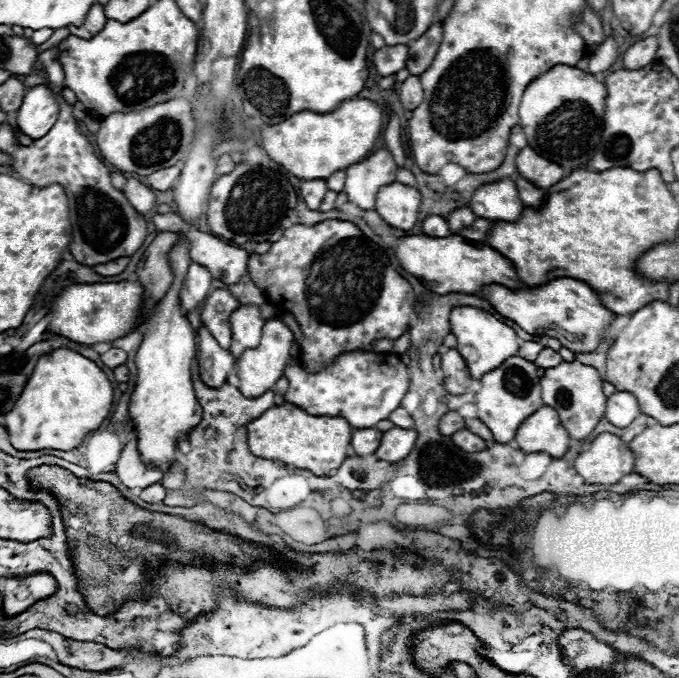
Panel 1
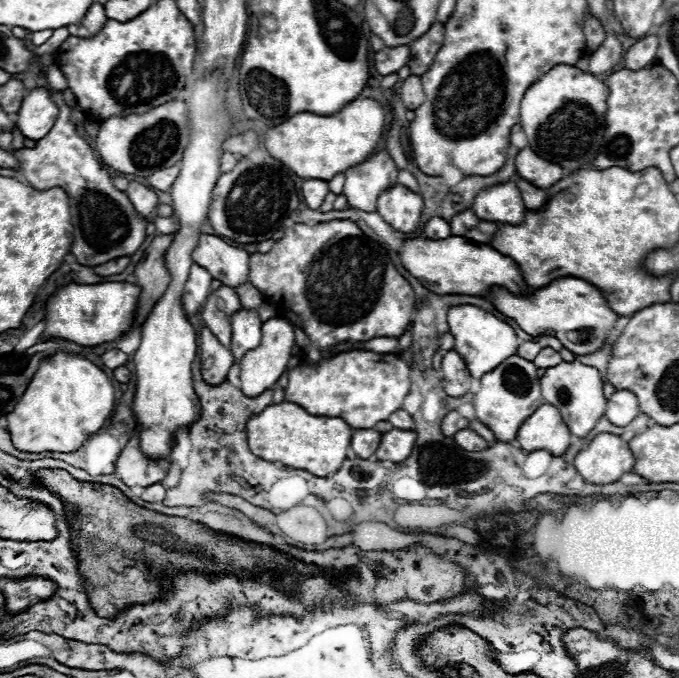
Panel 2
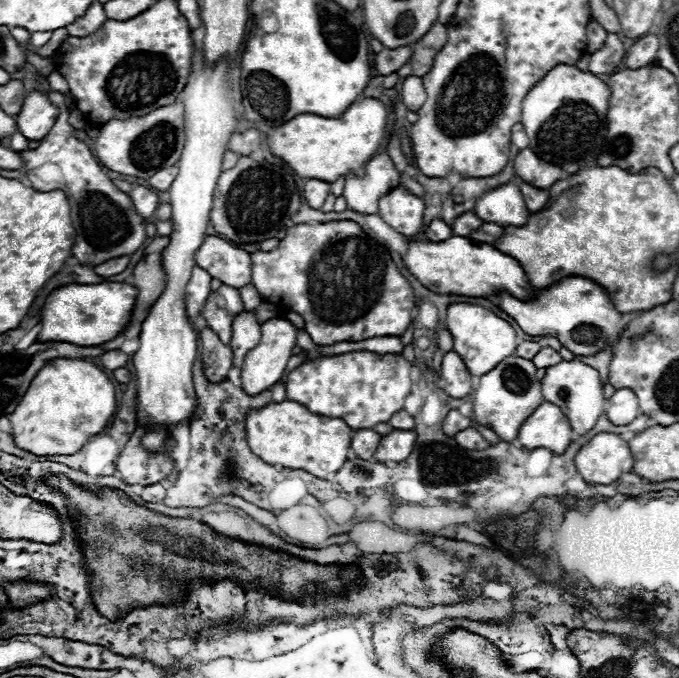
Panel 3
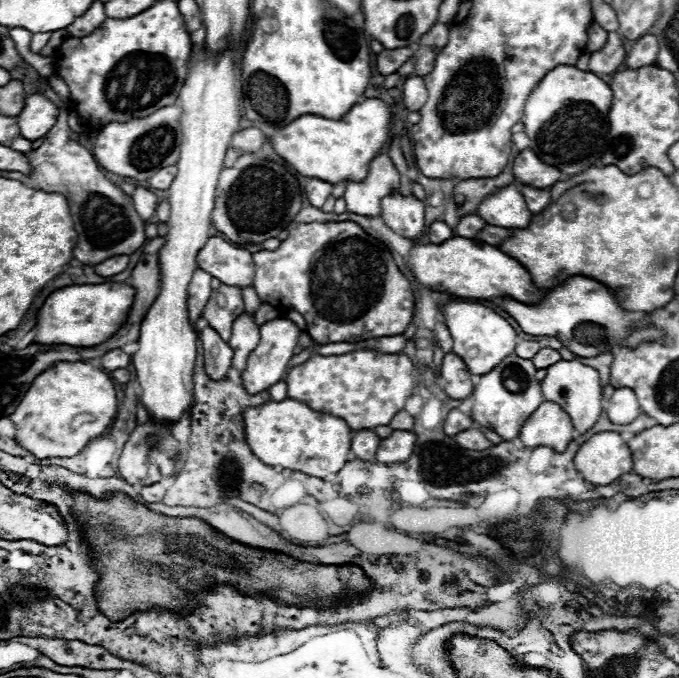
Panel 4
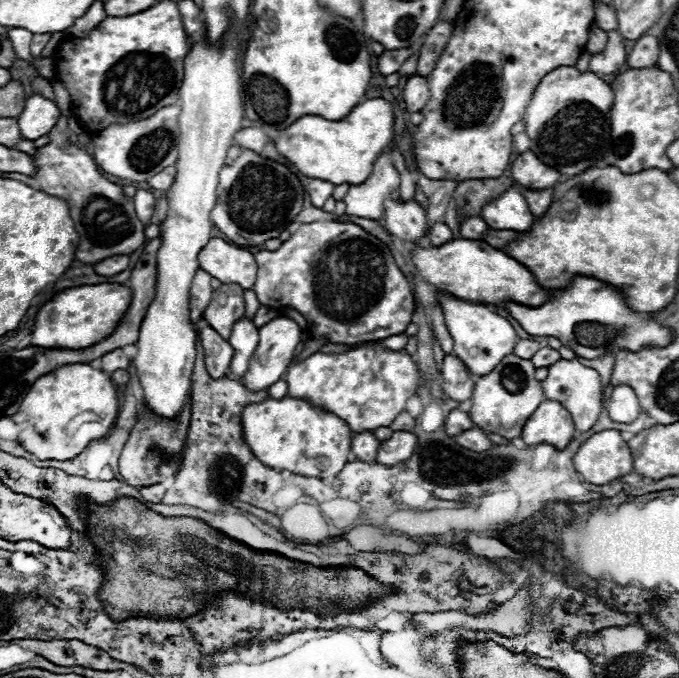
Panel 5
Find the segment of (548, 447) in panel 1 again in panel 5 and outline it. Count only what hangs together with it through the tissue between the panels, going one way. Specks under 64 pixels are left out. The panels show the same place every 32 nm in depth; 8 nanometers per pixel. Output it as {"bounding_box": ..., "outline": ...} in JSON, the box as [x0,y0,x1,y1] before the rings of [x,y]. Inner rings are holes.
{"bounding_box":[520,400,574,450],"outline":[[[544,400],[524,424],[520,438],[526,442],[526,446],[550,444],[556,450],[564,450],[574,438],[572,416],[558,402]]]}

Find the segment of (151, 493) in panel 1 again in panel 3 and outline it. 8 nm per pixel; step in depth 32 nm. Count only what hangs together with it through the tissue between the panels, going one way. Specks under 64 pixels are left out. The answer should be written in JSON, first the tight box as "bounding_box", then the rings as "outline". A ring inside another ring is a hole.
{"bounding_box":[140,484,166,502],"outline":[[[152,484],[152,486],[146,486],[140,496],[146,502],[162,502],[164,500],[164,494],[166,494],[166,488],[162,484]]]}

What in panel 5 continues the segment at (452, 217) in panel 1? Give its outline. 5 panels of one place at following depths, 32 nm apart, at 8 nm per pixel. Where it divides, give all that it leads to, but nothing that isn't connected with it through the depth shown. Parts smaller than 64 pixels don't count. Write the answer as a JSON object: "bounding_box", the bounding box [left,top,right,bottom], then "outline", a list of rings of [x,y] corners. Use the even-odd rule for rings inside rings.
{"bounding_box":[460,216,486,240],"outline":[[[470,216],[466,220],[462,220],[460,224],[460,236],[468,238],[468,240],[478,240],[482,238],[482,234],[486,232],[486,222],[480,216]]]}

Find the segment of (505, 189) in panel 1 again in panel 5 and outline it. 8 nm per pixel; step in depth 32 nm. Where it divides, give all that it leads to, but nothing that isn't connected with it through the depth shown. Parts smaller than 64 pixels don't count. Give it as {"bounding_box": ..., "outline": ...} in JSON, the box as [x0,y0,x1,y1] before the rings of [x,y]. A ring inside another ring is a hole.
{"bounding_box":[480,186,534,232],"outline":[[[510,186],[498,198],[486,202],[482,206],[480,216],[490,228],[514,232],[524,232],[534,222],[534,214],[528,210],[528,204],[524,202],[524,196],[516,186]]]}

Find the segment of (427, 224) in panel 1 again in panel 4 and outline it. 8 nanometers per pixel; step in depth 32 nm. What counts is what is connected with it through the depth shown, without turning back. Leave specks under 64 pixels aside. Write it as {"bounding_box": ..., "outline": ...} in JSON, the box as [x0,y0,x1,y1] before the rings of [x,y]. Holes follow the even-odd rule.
{"bounding_box":[428,220,452,244],"outline":[[[436,220],[436,222],[432,222],[432,226],[428,228],[428,238],[430,238],[432,244],[440,244],[440,242],[452,238],[452,228],[446,226],[442,220]]]}

